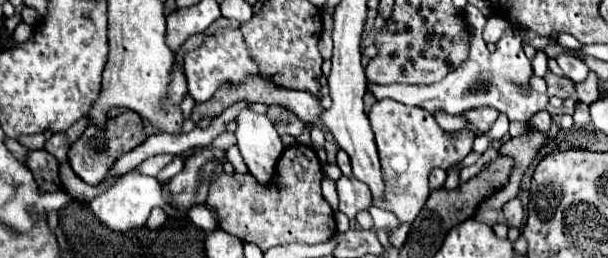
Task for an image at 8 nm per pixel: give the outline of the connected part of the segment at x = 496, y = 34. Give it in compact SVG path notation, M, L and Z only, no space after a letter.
M490 16L484 26L484 40L496 44L502 38L506 28L508 28L508 22L502 16Z

